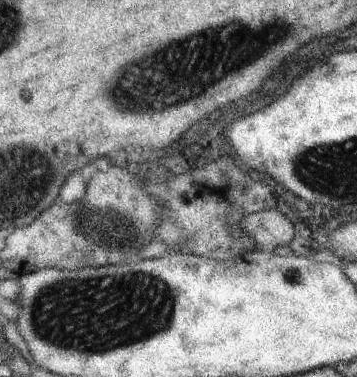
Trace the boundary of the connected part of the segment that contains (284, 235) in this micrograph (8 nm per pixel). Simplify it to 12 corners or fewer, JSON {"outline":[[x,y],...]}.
{"outline":[[277,209],[244,215],[238,227],[264,250],[288,245],[291,222]]}

